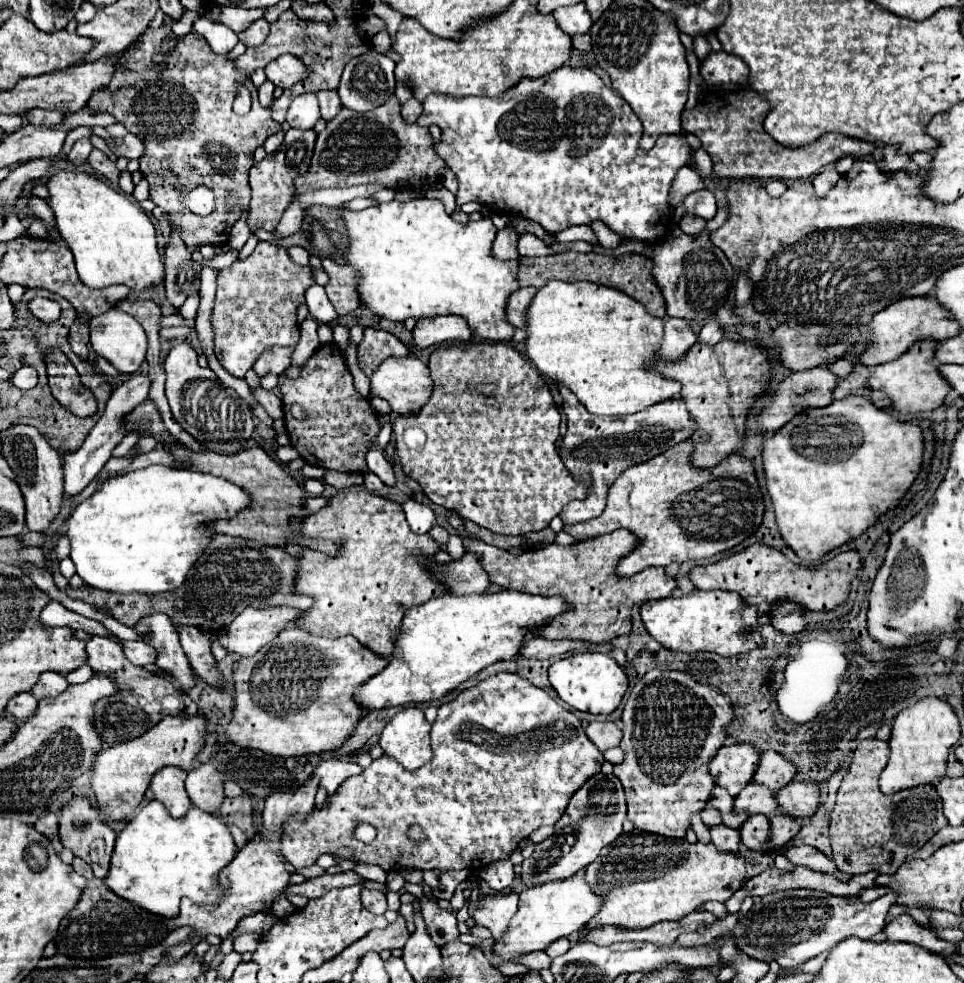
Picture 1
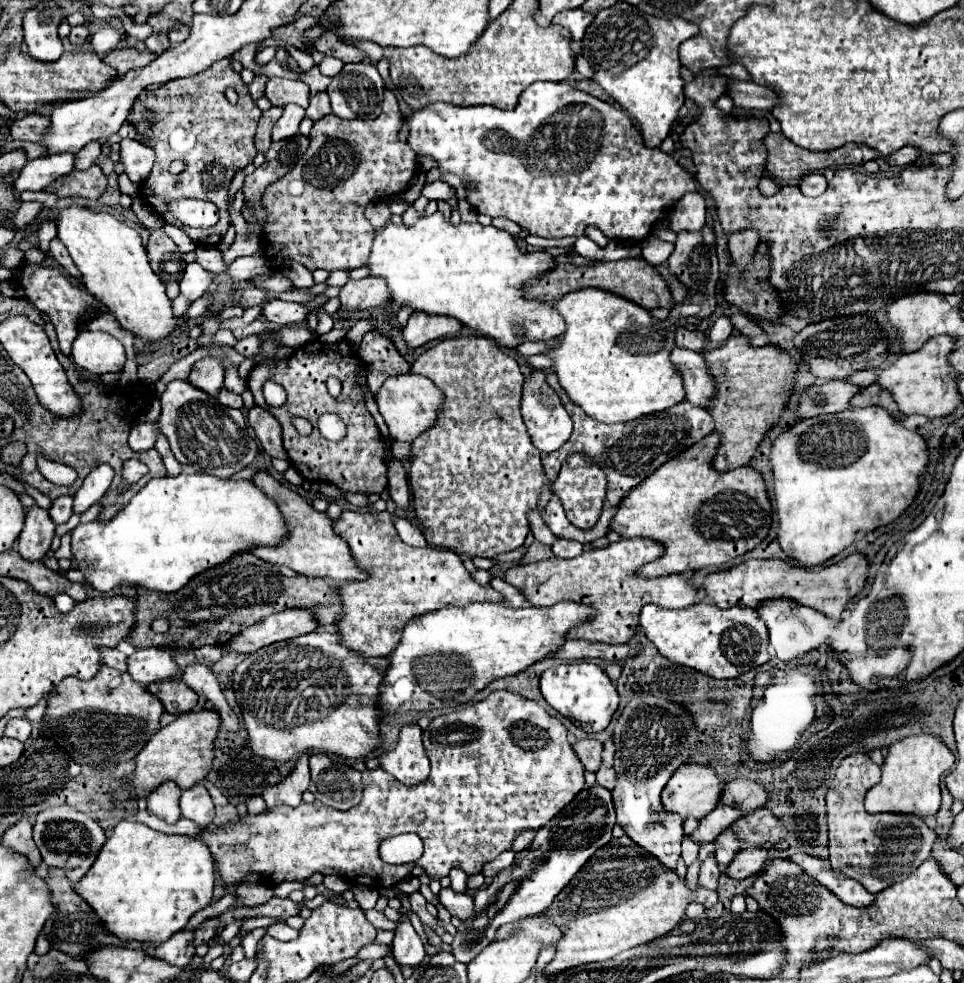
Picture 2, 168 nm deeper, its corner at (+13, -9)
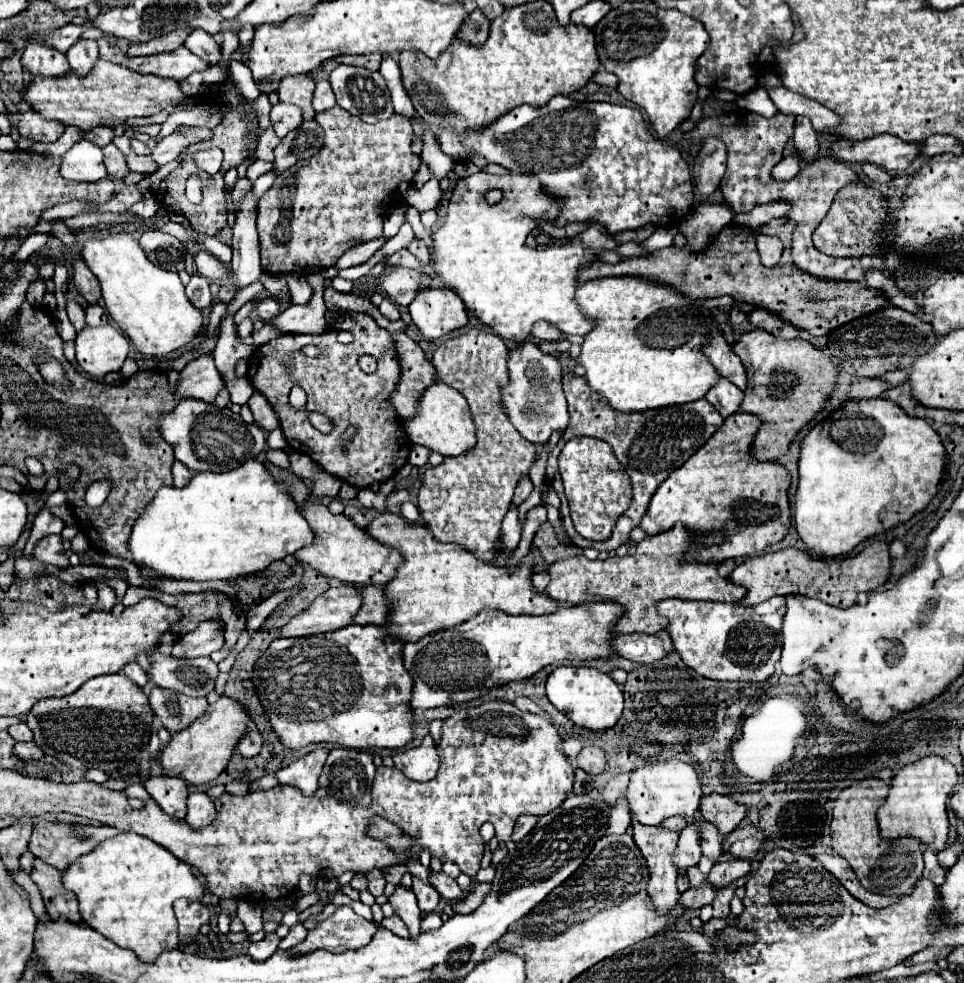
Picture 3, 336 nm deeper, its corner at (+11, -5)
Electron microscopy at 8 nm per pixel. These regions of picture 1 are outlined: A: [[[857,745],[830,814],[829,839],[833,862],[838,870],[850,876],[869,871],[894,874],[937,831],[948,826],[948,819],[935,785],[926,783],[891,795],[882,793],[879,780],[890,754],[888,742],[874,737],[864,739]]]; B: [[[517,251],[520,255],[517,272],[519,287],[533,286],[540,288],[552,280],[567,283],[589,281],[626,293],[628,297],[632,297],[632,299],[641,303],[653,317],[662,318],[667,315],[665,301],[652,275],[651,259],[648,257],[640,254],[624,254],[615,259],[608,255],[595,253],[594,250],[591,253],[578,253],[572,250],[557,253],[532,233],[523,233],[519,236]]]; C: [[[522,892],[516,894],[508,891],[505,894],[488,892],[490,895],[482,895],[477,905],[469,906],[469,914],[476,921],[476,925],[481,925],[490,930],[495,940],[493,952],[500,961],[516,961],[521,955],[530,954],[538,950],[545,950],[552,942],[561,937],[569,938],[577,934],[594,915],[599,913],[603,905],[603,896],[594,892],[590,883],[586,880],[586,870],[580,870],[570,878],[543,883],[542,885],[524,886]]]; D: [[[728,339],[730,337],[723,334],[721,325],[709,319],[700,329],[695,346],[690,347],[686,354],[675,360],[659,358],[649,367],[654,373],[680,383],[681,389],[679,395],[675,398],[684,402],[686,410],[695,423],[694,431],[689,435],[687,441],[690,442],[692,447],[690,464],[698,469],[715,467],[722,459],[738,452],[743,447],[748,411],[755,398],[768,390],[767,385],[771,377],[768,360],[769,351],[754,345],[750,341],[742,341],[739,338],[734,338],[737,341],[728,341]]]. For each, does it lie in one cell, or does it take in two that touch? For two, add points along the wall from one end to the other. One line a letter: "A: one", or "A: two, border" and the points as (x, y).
A: one
B: two, border (554, 252), (545, 255), (522, 256), (520, 258)
C: two, border (519, 895), (516, 912), (509, 921), (509, 927), (495, 940)
D: two, border (725, 336), (712, 346), (697, 342)

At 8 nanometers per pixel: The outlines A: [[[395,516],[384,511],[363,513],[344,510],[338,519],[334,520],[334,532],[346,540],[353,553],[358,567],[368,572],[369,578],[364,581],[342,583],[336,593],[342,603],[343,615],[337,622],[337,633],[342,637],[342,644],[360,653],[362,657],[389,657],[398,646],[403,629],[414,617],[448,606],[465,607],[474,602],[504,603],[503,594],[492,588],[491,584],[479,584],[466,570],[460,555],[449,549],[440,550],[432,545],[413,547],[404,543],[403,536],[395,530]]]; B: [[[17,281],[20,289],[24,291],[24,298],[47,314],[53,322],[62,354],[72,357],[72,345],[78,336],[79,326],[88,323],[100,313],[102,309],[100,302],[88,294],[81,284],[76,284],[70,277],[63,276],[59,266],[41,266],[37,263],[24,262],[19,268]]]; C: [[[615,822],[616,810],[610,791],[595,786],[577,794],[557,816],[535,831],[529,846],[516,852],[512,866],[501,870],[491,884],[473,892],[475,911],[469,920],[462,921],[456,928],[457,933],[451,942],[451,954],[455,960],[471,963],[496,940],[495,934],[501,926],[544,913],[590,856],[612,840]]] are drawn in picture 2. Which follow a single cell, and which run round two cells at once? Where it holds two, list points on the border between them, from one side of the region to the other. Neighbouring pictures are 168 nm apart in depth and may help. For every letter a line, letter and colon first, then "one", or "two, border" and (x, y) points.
A: one
B: one
C: one

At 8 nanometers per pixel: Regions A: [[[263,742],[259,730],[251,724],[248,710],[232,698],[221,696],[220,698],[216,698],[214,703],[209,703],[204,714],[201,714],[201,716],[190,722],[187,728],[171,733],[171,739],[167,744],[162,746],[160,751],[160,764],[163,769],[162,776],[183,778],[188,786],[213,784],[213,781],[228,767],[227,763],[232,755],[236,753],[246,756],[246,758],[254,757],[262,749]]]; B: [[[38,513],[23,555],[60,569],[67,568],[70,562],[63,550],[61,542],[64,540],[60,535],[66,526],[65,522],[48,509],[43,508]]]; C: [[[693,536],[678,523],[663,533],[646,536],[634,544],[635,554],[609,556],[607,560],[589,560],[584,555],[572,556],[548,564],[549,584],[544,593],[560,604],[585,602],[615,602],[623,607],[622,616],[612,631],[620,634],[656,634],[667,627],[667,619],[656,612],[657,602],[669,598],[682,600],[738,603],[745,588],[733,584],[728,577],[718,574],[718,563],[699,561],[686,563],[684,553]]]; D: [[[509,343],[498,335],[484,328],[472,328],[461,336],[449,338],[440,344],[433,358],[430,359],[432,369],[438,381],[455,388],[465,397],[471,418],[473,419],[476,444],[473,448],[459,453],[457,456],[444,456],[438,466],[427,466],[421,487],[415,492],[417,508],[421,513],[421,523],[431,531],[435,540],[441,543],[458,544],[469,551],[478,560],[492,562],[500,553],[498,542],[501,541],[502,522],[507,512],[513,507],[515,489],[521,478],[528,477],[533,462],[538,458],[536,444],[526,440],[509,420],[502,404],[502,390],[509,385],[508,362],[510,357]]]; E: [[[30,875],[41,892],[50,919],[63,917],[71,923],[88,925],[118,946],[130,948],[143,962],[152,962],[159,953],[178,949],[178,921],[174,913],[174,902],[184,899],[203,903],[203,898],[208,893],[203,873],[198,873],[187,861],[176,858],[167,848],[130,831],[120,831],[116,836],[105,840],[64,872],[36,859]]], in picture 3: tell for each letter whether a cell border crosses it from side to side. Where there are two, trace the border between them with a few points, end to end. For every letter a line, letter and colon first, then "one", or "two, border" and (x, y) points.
A: two, border (251, 724), (236, 743), (234, 749), (236, 752)
B: two, border (59, 534), (48, 533), (43, 535), (31, 547), (32, 556)
C: one
D: one
E: two, border (63, 872), (61, 878), (62, 885), (75, 895), (78, 911), (86, 924)

